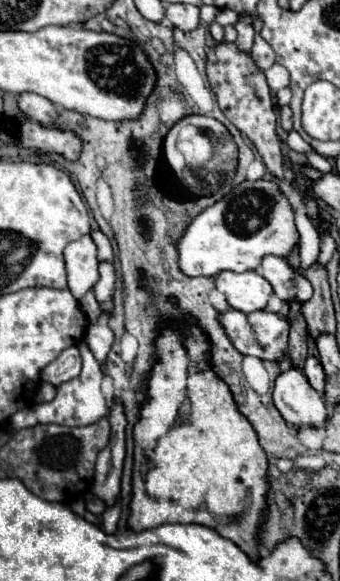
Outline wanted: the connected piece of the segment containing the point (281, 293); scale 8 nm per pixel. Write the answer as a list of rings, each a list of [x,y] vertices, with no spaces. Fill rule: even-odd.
[[[266,255],[260,263],[260,273],[272,285],[274,293],[284,301],[292,301],[292,299],[304,301],[304,297],[308,299],[312,295],[312,287],[308,279],[292,271],[286,259],[280,259],[276,255]]]

